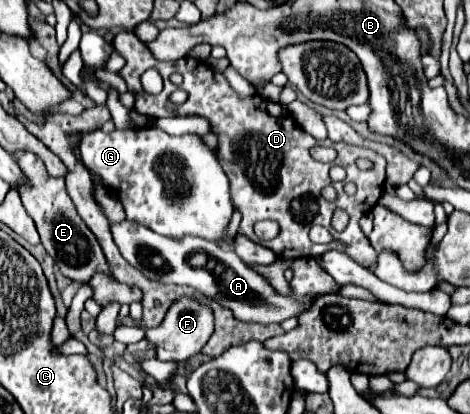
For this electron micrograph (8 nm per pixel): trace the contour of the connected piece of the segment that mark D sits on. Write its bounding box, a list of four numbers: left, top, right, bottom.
[114,32,384,268]

